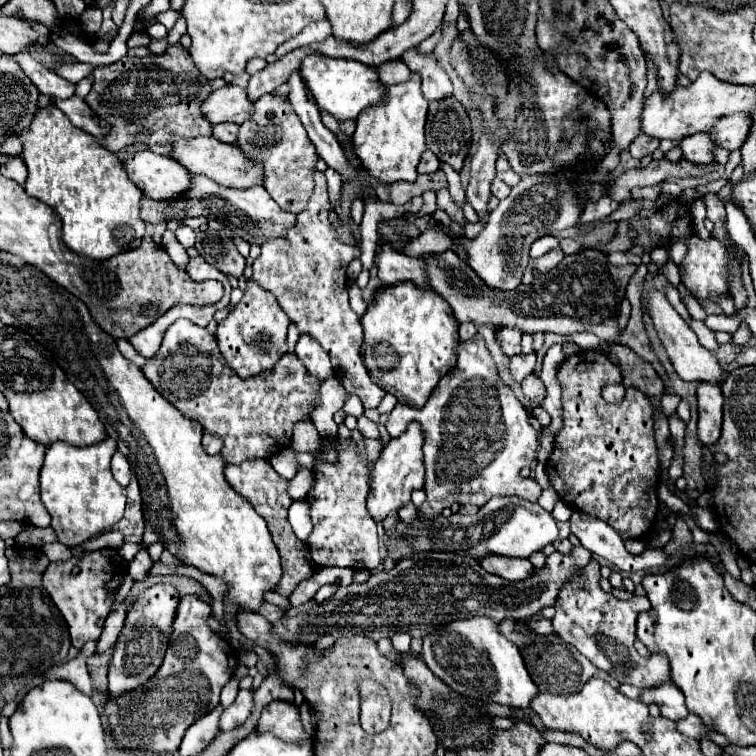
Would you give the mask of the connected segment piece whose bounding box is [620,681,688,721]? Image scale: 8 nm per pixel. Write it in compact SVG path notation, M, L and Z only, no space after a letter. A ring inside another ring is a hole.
M666 681L666 683L660 683L656 687L650 687L650 689L638 689L634 685L620 685L620 691L630 697L630 699L638 699L646 705L654 703L660 707L662 711L662 717L668 717L672 721L678 721L680 717L686 717L688 715L688 709L684 705L684 695L674 687L674 683Z

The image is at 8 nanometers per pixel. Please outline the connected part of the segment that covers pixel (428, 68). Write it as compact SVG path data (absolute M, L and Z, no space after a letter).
M410 49L402 55L402 61L422 77L422 93L428 101L440 101L452 97L452 83L446 71L436 63L432 55L422 55L416 49Z

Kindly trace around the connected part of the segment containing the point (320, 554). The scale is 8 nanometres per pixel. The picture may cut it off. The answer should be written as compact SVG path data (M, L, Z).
M324 437L322 447L312 451L314 457L314 483L306 495L314 531L308 537L308 549L316 565L376 569L378 561L378 531L370 519L364 499L368 495L368 469L378 459L382 443L366 439L366 453L360 453L358 443L352 439Z

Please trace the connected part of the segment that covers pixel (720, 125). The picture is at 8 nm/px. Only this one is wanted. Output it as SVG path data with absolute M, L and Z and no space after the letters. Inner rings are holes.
M734 113L720 117L714 127L708 131L712 141L716 141L724 149L740 149L742 139L746 139L746 131L750 129L750 119L746 119L746 113Z

